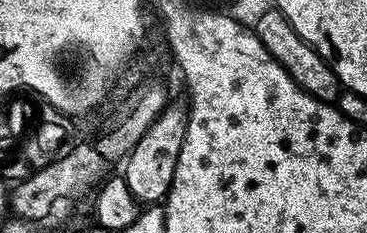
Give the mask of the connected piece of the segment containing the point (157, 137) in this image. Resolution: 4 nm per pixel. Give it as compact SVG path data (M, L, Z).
M174 103L160 111L159 117L145 131L139 142L127 153L127 166L121 170L129 191L140 203L159 203L164 200L173 183L173 171L177 167L177 159L181 155L181 143L185 143L188 110Z

